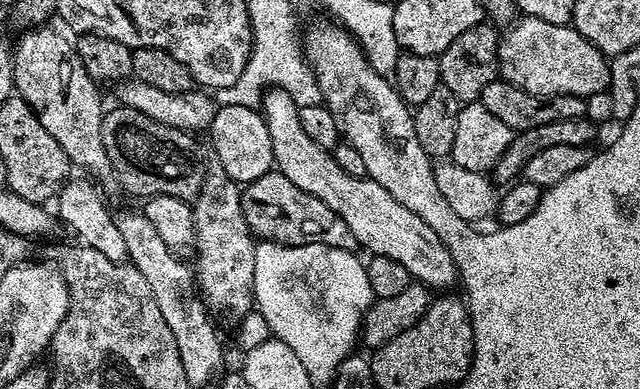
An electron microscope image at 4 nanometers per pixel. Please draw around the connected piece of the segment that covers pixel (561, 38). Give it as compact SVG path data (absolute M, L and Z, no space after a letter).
M523 16L512 21L499 39L497 70L502 81L538 98L563 94L587 99L594 94L606 94L611 64L608 55L589 44L585 36L577 33L574 25L549 24Z

